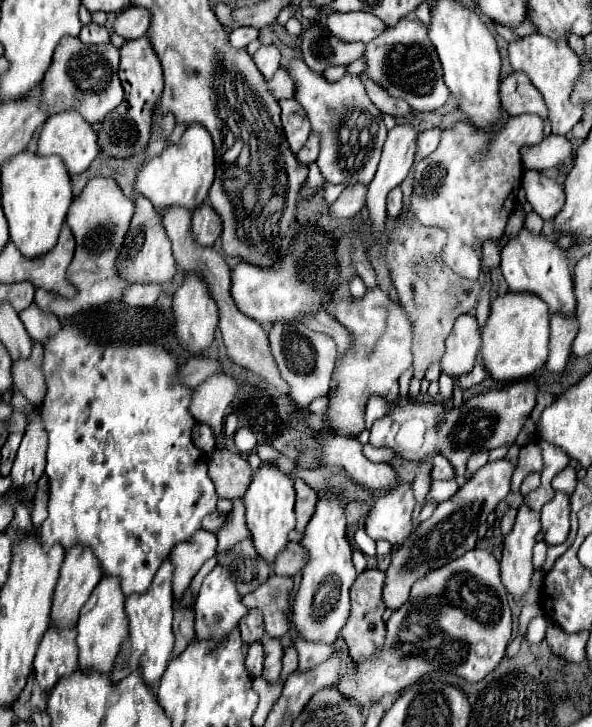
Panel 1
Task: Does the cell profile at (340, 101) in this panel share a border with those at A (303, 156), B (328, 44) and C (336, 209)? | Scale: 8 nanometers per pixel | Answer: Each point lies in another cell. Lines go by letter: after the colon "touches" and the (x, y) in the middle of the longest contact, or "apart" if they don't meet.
A: touches (319, 143)
B: touches (308, 67)
C: touches (356, 183)

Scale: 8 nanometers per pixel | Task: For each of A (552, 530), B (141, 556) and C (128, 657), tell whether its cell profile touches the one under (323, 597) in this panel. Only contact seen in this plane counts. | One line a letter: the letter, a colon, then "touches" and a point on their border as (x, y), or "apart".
A: apart
B: apart
C: apart

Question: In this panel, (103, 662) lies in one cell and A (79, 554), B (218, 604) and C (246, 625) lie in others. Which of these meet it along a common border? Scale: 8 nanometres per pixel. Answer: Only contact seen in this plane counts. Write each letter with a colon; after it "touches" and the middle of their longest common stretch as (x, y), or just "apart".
A: touches (87, 600)
B: apart
C: apart

